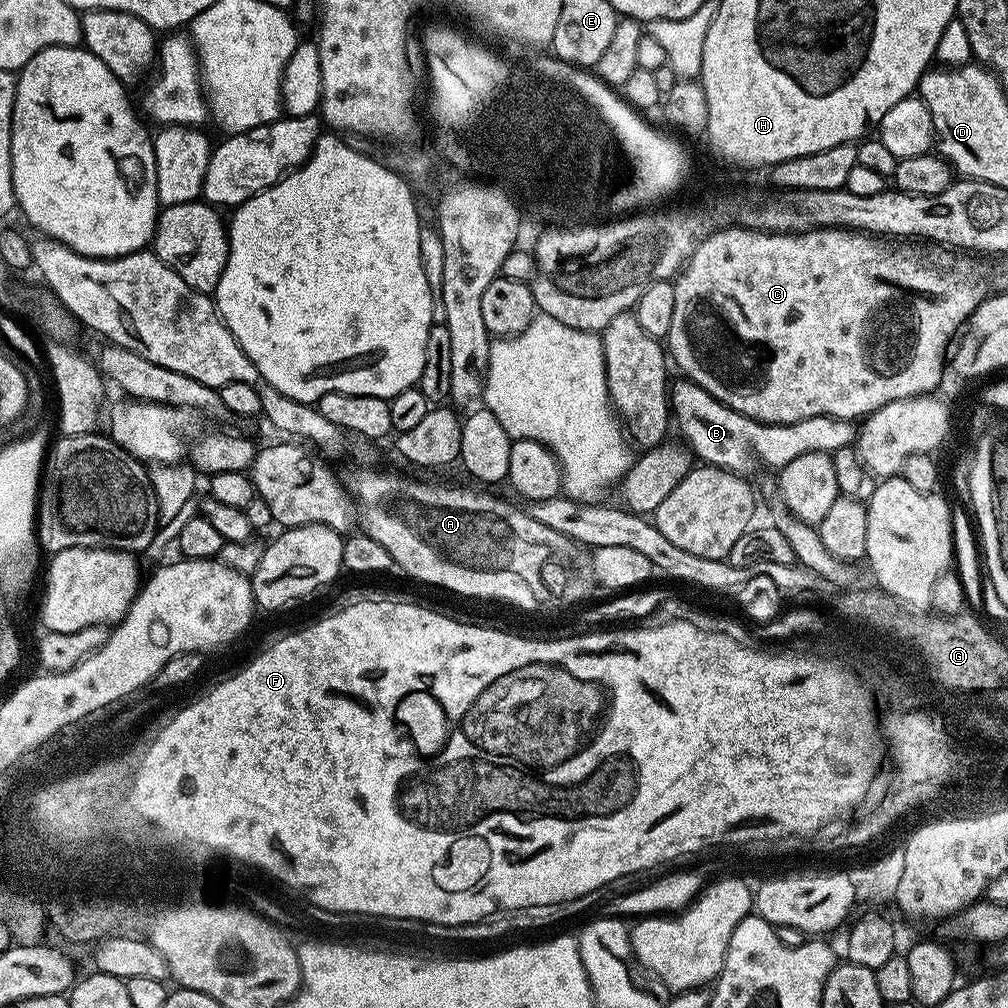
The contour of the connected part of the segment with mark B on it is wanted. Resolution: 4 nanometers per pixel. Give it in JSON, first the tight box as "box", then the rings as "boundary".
{"box":[670,378,854,477],"boundary":[[[680,378],[677,384],[675,381],[671,385],[670,412],[675,427],[677,424],[684,435],[683,443],[697,461],[712,464],[715,468],[725,468],[743,477],[755,470],[756,456],[766,467],[779,470],[786,466],[786,462],[794,462],[794,458],[802,458],[811,452],[831,454],[849,447],[854,440],[854,424],[851,420],[815,416],[802,418],[793,424],[762,424],[726,407],[705,388],[687,378]]]}

